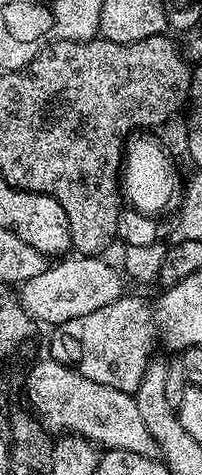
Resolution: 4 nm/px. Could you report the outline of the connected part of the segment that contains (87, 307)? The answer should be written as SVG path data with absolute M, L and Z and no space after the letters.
M77 255L69 257L51 264L46 273L40 273L19 286L20 304L33 320L41 324L48 323L50 327L64 324L74 317L86 316L96 309L112 304L123 296L121 272L102 261L103 258Z

